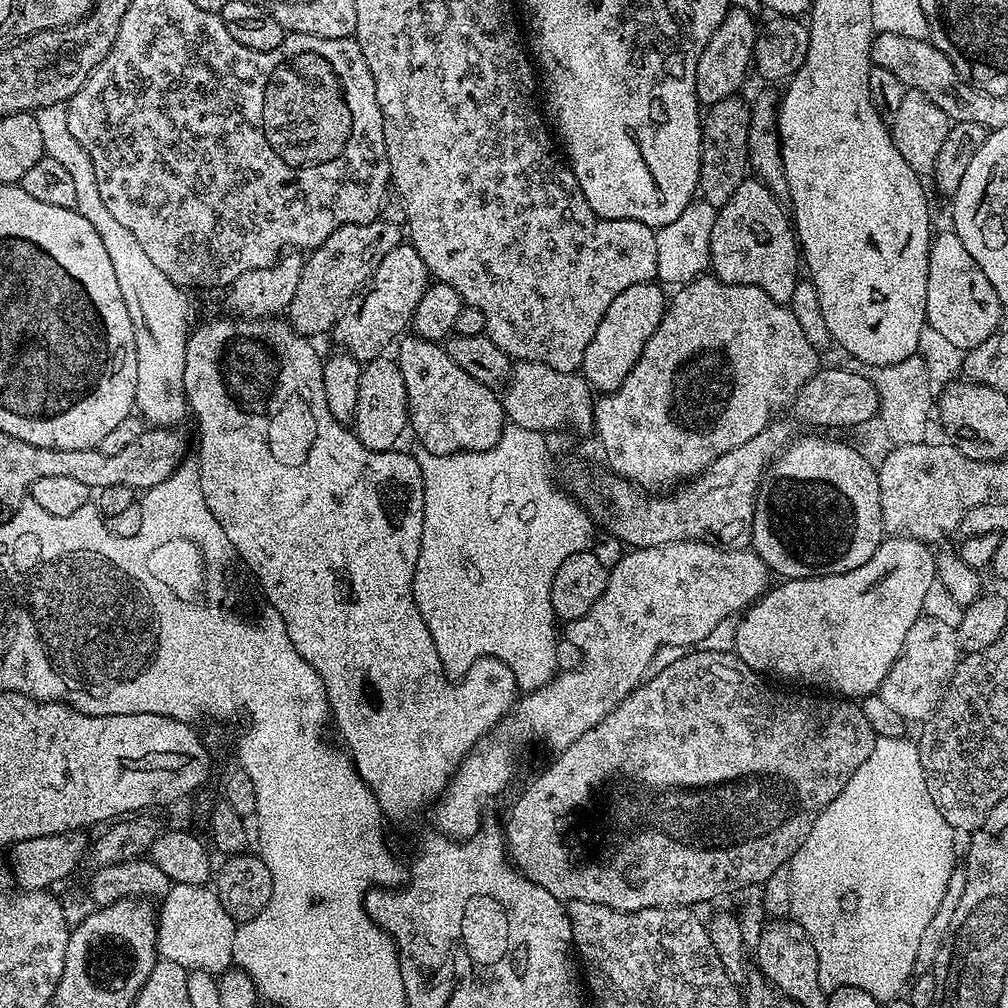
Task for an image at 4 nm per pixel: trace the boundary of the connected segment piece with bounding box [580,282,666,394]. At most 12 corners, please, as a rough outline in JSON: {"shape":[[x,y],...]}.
{"shape":[[635,284],[610,302],[580,367],[618,390],[664,317],[665,289]]}

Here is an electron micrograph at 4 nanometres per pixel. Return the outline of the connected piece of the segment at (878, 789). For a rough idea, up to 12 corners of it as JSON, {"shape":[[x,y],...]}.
{"shape":[[880,737],[790,861],[825,992],[897,999],[956,860]]}

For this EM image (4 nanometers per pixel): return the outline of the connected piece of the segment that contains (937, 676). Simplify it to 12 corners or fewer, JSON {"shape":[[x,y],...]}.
{"shape":[[921,615],[878,693],[907,722],[935,712],[962,659]]}

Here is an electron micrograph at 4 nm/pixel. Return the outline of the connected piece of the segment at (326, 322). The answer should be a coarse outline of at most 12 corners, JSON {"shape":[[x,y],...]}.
{"shape":[[347,224],[311,249],[286,310],[309,338],[331,333],[401,226]]}

